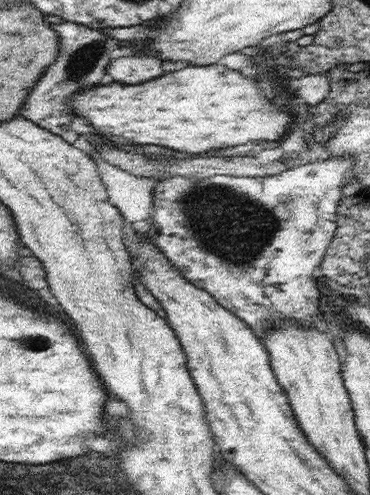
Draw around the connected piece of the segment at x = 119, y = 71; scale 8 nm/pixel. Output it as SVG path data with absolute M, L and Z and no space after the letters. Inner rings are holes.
M135 52L135 54L113 60L107 68L107 74L111 74L115 82L139 84L139 82L147 82L151 78L161 76L163 68L157 56Z

